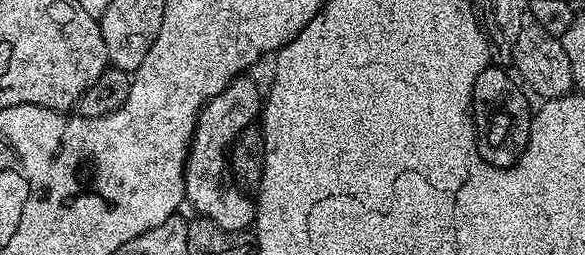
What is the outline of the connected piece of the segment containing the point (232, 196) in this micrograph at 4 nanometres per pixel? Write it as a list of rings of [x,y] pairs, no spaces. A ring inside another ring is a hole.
[[[248,75],[235,77],[221,93],[204,102],[204,108],[196,119],[196,130],[192,132],[192,144],[188,146],[188,160],[184,162],[187,204],[192,204],[199,216],[209,217],[217,227],[233,235],[240,235],[243,229],[251,230],[256,219],[253,198],[248,198],[239,184],[223,185],[220,182],[220,176],[224,171],[226,173],[226,158],[233,141],[262,113],[262,89],[250,78]]]

